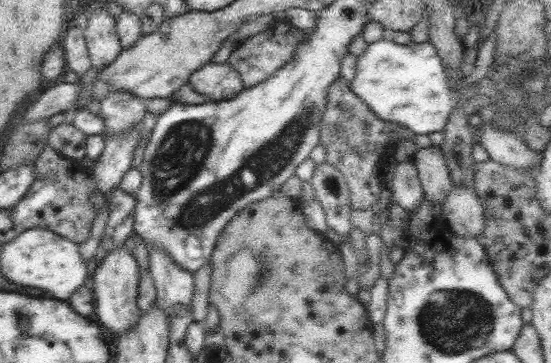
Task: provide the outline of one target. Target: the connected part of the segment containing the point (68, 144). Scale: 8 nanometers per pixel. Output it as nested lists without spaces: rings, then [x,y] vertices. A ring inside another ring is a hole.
[[[69,120],[58,124],[49,132],[49,145],[71,159],[83,159],[86,154],[87,135]]]

